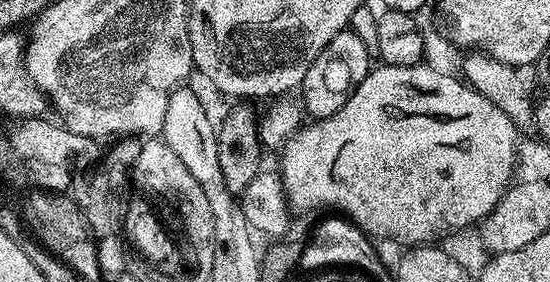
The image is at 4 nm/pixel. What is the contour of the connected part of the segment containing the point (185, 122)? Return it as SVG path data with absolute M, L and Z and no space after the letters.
M177 88L169 95L161 137L166 145L174 150L175 155L183 161L191 175L200 182L200 188L206 194L207 205L210 206L211 217L214 217L214 215L235 215L235 211L240 208L240 204L235 195L229 192L225 185L225 178L219 164L214 124L211 125L196 93L187 88Z

